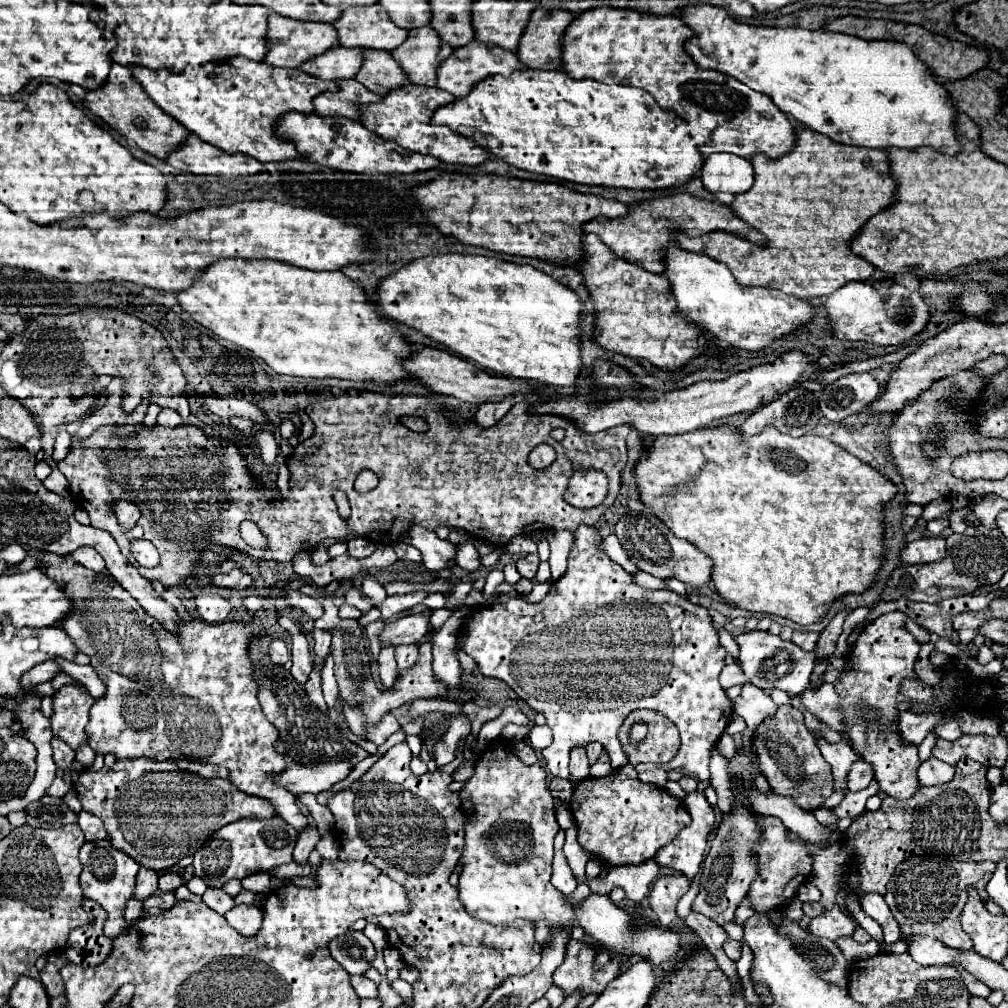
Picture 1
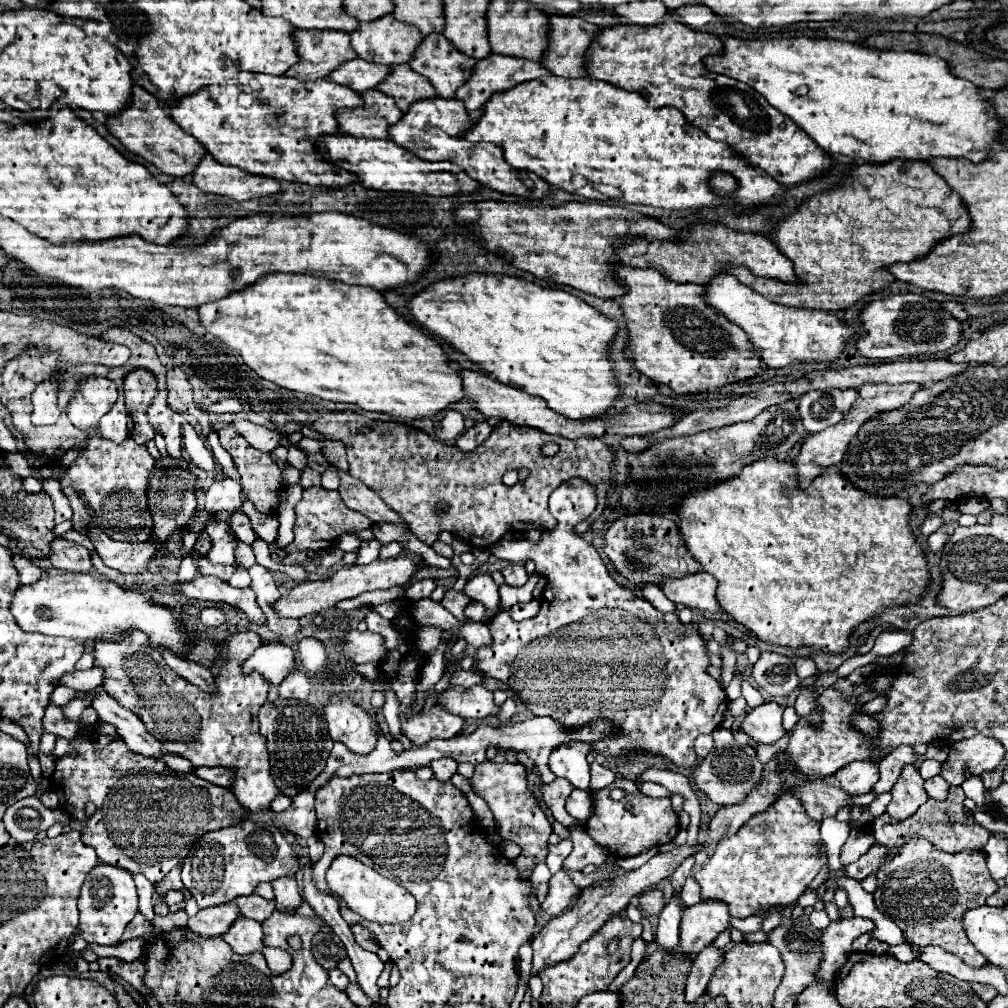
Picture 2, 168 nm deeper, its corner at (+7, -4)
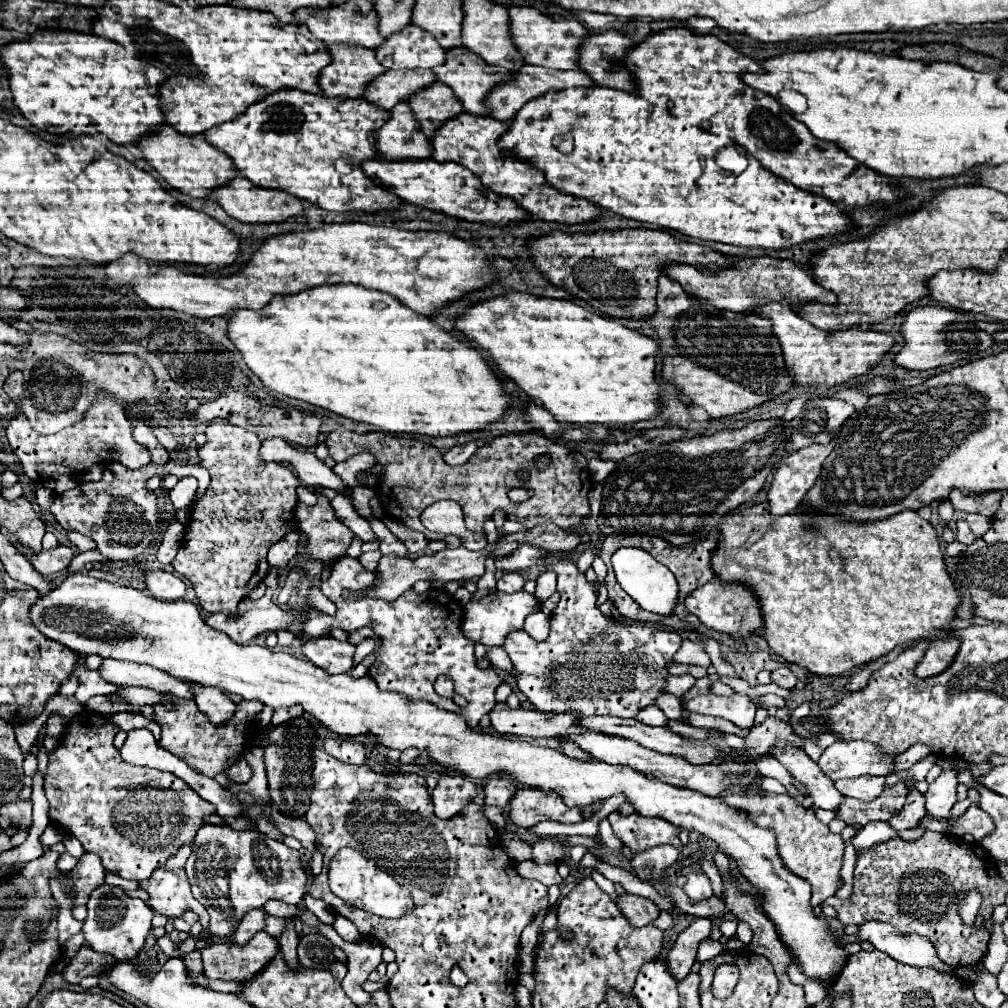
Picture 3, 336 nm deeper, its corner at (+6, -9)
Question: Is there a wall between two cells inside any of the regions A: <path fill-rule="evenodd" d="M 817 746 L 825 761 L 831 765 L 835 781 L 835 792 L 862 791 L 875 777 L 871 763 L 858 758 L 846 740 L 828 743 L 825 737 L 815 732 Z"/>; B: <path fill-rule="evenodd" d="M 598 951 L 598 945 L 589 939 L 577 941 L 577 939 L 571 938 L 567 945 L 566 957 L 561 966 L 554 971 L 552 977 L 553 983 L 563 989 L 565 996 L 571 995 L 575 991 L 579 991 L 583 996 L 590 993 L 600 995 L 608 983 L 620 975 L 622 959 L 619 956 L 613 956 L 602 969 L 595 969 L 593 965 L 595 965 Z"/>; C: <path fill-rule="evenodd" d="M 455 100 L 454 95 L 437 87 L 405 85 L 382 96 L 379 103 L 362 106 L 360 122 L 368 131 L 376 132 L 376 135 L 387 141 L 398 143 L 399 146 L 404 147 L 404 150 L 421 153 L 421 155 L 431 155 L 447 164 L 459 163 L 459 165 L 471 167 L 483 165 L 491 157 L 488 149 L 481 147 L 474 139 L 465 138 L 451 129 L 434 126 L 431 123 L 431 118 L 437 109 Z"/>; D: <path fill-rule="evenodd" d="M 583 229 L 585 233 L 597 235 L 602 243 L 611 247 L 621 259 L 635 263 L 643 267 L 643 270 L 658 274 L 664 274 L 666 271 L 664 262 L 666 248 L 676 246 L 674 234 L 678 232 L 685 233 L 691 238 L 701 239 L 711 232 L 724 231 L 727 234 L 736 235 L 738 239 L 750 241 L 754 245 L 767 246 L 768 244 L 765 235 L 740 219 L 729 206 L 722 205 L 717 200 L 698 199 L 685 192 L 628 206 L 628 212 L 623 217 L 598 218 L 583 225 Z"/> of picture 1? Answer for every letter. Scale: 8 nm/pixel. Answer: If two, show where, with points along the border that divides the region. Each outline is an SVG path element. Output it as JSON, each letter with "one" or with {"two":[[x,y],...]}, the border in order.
{"A":{"two":[[858,758],[850,765],[846,773],[846,788],[848,791]]},"B":"one","C":"one","D":"one"}

